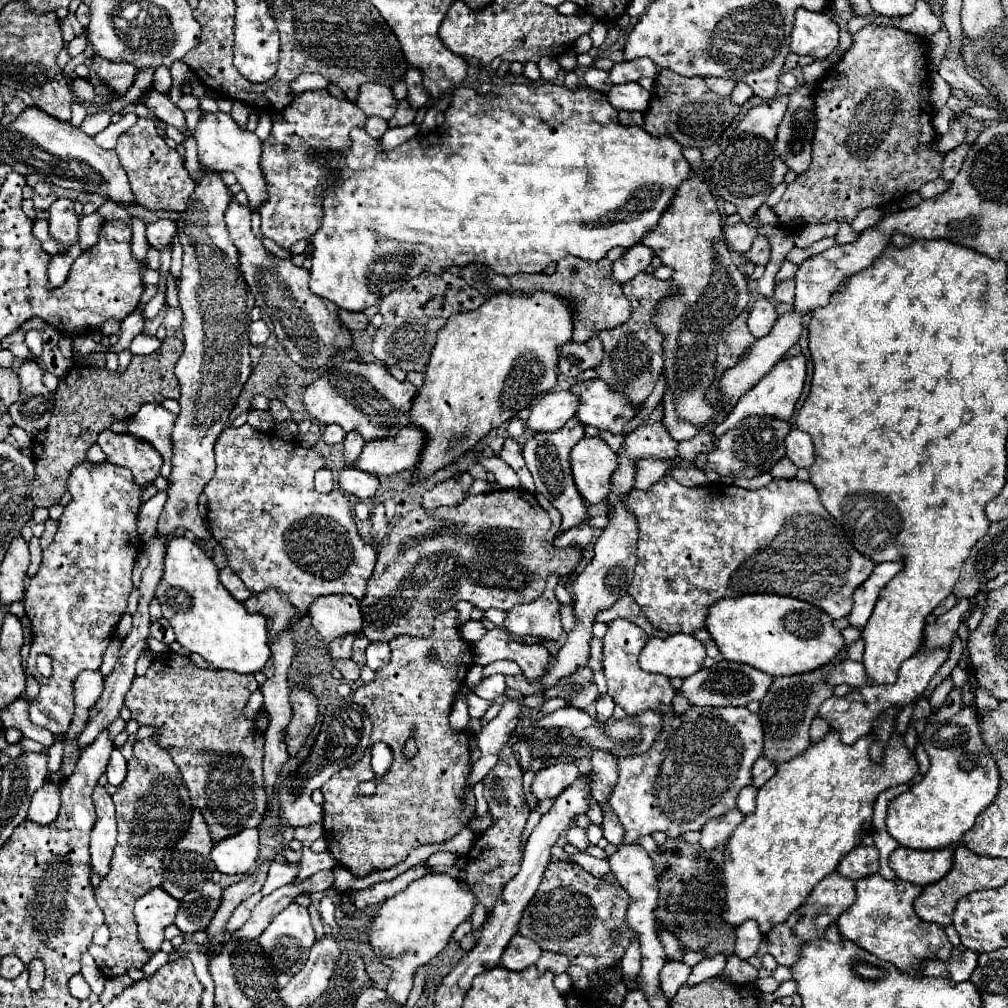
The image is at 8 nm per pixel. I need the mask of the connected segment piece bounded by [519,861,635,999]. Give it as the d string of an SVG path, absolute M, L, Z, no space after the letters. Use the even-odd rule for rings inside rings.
M551 861L547 871L543 873L539 891L533 895L533 899L523 911L523 917L519 921L519 935L525 935L537 941L543 951L567 955L571 963L567 973L573 977L573 987L577 995L581 999L597 999L597 989L601 985L603 973L623 957L625 949L635 937L635 931L625 923L627 905L629 905L629 897L625 895L625 891L617 887L617 881L613 879L613 875L609 875L609 879L595 879L591 873L583 871L573 861ZM613 933L619 933L619 937L613 939Z

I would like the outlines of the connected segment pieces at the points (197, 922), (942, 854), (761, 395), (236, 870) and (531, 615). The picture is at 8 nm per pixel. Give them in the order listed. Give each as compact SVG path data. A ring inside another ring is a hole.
M207 881L201 891L193 891L191 895L185 895L185 899L181 899L175 925L183 933L203 931L219 907L221 895L223 895L221 887L211 881Z
M897 847L889 857L889 865L899 879L913 881L915 885L925 887L949 873L953 865L953 847L931 851Z
M797 355L797 357L787 357L787 359L781 359L767 375L763 375L759 379L759 383L755 387L751 387L747 393L743 393L737 401L737 405L731 409L729 417L719 423L713 431L715 437L721 437L725 435L729 429L737 427L745 417L751 417L751 415L759 415L759 417L775 417L775 419L781 419L781 421L789 421L793 417L793 411L795 411L795 405L801 397L801 391L803 391L803 383L805 383L805 357L803 355Z
M245 829L221 843L213 845L211 859L217 871L225 875L247 875L255 869L259 857L259 833L257 829Z
M551 575L547 579L547 587L539 599L535 599L529 605L513 607L513 611L507 613L504 628L517 637L531 635L537 639L557 641L563 633L561 621L557 619L561 603L553 595L553 589L557 583L559 583L559 577Z

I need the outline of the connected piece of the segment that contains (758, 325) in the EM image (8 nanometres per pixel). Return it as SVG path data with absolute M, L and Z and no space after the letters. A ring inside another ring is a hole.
M759 297L753 307L751 307L751 313L749 313L749 331L753 333L753 337L765 337L769 335L769 331L773 329L775 321L777 321L777 309L775 309L775 303L769 301L767 297Z

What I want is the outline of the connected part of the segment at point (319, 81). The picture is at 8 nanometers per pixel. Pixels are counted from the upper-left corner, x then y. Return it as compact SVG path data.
M307 73L307 75L301 75L295 83L293 83L293 93L297 95L299 91L303 89L327 89L329 87L329 81L317 73Z

